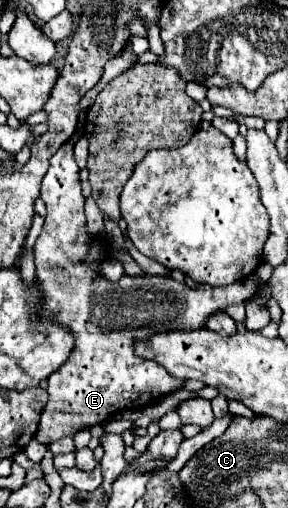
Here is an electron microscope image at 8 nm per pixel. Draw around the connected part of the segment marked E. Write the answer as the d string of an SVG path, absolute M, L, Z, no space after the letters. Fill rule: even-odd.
M65 142L53 156L49 170L43 178L41 186L41 200L47 204L47 216L43 230L33 246L35 254L35 266L37 266L37 282L43 288L43 316L51 322L63 322L67 328L71 328L77 346L73 348L69 360L65 366L61 366L57 372L53 372L49 380L49 402L45 406L45 412L41 414L41 424L37 430L37 440L45 446L49 446L55 440L61 440L63 436L75 436L83 428L91 428L95 424L103 424L109 416L121 412L121 410L141 410L147 406L147 402L161 398L169 392L175 392L185 386L185 380L173 378L161 364L155 360L145 360L135 354L133 346L139 340L145 340L147 336L153 336L157 332L169 332L169 330L199 330L207 326L209 316L217 312L225 312L233 304L245 304L257 294L257 280L245 278L239 282L233 282L225 288L213 288L207 284L189 288L185 282L175 282L169 276L127 276L123 274L117 282L107 280L101 274L101 262L107 260L107 248L103 242L95 240L85 224L85 196L81 192L79 184L79 166L73 158L73 144Z

